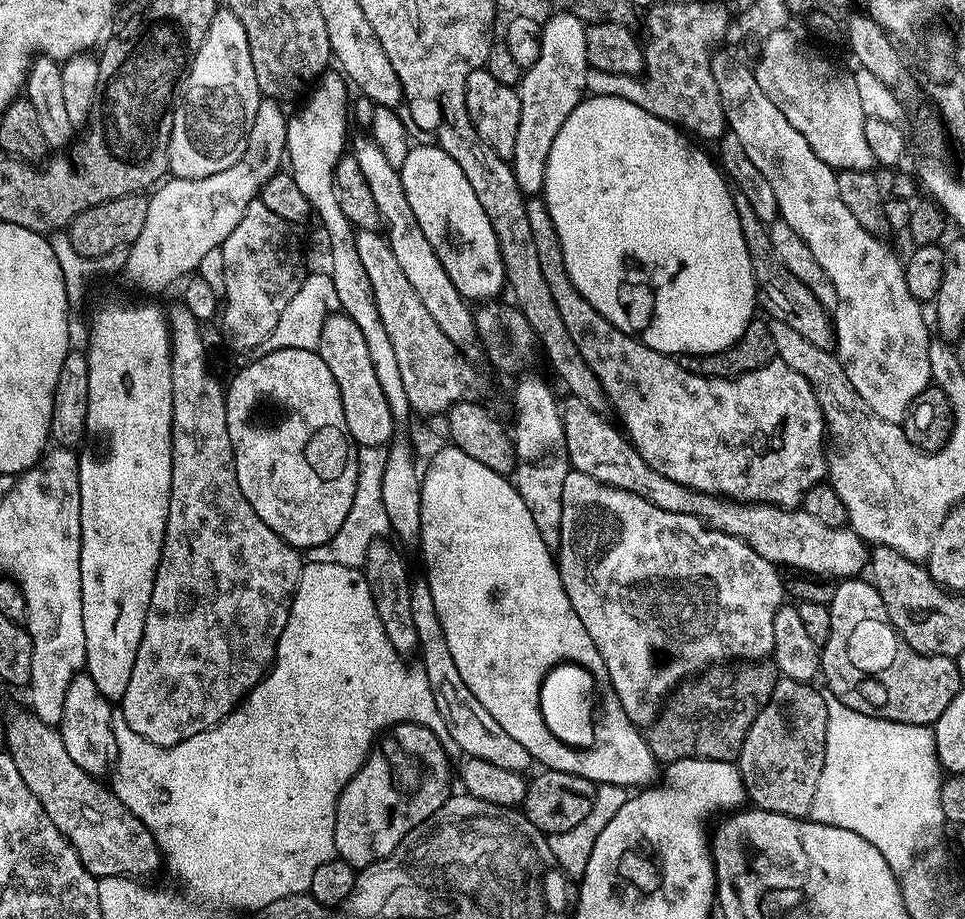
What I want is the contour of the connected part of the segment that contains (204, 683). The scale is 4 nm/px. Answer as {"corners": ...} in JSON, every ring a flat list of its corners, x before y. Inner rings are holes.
{"corners":[[179,286,168,287,155,297,155,305,161,313,163,330,166,334,167,370,169,371,169,421,170,421,170,454,172,455,172,493,168,507,168,525,164,531,164,549,160,555,160,565,154,578,154,590,150,594,150,606,146,610,146,622,142,630,142,642,138,646,138,654,134,658,134,670,130,670,130,686,126,686,126,694,122,701,122,714,134,730,142,738,159,748,172,748,176,744,194,738,194,734,202,734,218,722,222,722,236,709,240,701,268,675,275,659,278,638,282,638,282,630,288,621,292,609,292,600,296,597,296,587,300,584,302,556,291,544,287,544,277,532,270,530,262,518,248,505,248,500,236,481,236,465,232,463,232,455,224,433,224,385,215,380,210,368,215,365,214,344,208,341,208,324,204,321,205,313,186,302,186,294,182,294]]}

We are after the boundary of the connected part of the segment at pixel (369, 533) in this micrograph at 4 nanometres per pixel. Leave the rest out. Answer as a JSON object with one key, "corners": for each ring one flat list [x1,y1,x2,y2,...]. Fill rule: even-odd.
{"corners":[[364,446,357,451,358,482,354,490,354,502,350,506,350,514,346,514,346,522,342,522,338,534,334,534,330,542,320,544,317,548,307,549,307,563,334,562,338,566,351,568,360,568,363,565,372,543,381,539,383,532,380,531,389,527,386,506,382,506,382,474,386,474,387,457,388,448,384,446]]}

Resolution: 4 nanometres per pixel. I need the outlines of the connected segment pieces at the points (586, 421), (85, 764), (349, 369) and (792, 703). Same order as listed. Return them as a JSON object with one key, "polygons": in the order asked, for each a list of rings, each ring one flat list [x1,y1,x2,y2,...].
{"polygons":[[[579,400,569,401,567,408,563,409,564,438,566,442,566,454,569,465,577,472,584,473,600,483,607,483,612,487,621,488,627,492,634,492,643,496,654,506,658,506,658,494,666,490,666,502,668,506,680,506,674,498,678,492,674,488,670,490,668,483,670,478,662,472,656,472,636,452,636,449,629,441,606,420,599,411,591,409,587,404]],[[77,674,72,677,66,690,66,698,62,702,62,718,58,731,66,746,66,754,70,754,75,765,93,778,100,778,104,771,105,775,113,767,116,758,116,743,112,729,114,709,112,708,113,705,94,686,94,682,88,675]],[[337,302,323,303,316,320,316,352,326,358,338,376,342,386,342,398,346,402,348,415,348,431,360,442,380,442,391,428,394,421,388,409,386,398,381,395,378,377,374,372,374,365,370,362,366,340,362,329,346,307]],[[777,679,770,702,766,702,752,723,740,748,738,767,744,776,745,785,750,786,751,803,767,812,804,818,808,816,814,802,814,790,818,790,818,778,822,778,822,766,826,758,828,707,824,701,825,693,812,687,816,686,802,680]]]}

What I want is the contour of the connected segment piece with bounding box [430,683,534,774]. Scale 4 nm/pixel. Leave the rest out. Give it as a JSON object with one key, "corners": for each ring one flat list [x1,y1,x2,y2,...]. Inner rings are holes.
{"corners":[[430,683,434,702,438,702,438,710,450,730,450,738,458,742,461,753,465,757,488,762,490,766,498,766,502,770,521,774,527,773,528,767,533,767,534,761,532,755,526,750,526,746,522,746,522,742,518,742,517,739,510,738,510,734,506,734,506,730,502,730,502,726,494,722,486,706,482,706,482,702,478,702,478,698,474,698,472,692,464,692,464,700,448,700,448,696,440,696,440,692,433,692,434,689,436,684]]}

